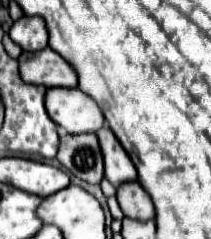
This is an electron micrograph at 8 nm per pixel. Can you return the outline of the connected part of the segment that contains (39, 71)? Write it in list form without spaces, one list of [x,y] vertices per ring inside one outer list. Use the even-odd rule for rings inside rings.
[[[52,48],[38,52],[22,52],[20,76],[28,84],[42,84],[46,88],[74,88],[78,86],[76,70]]]

